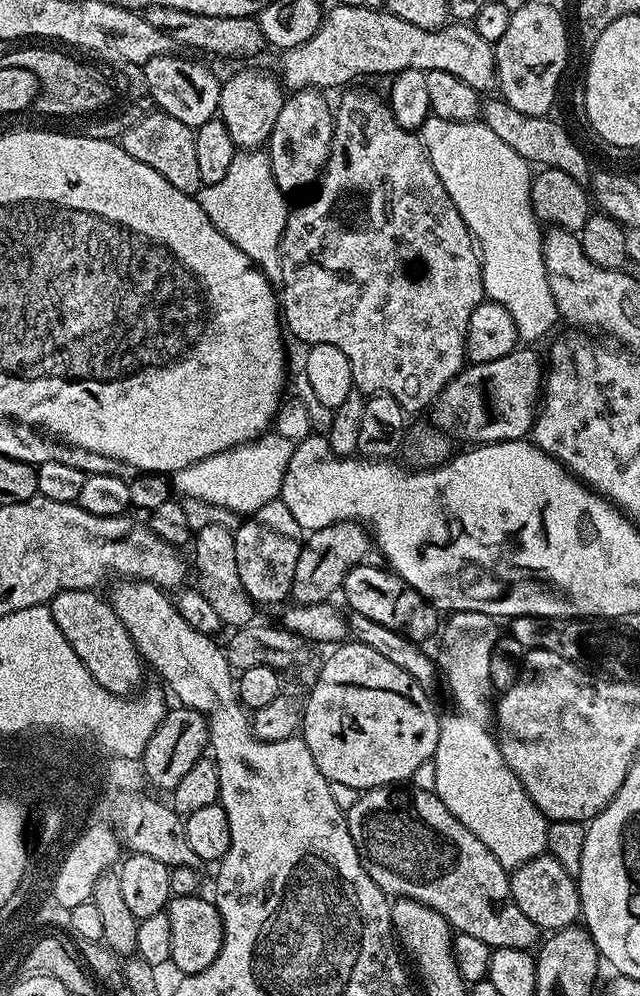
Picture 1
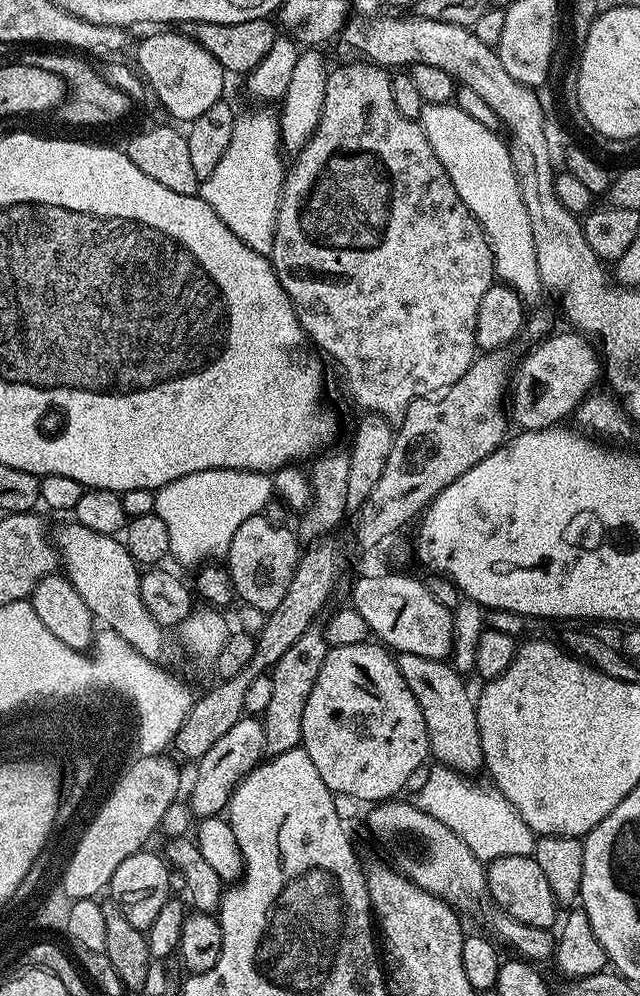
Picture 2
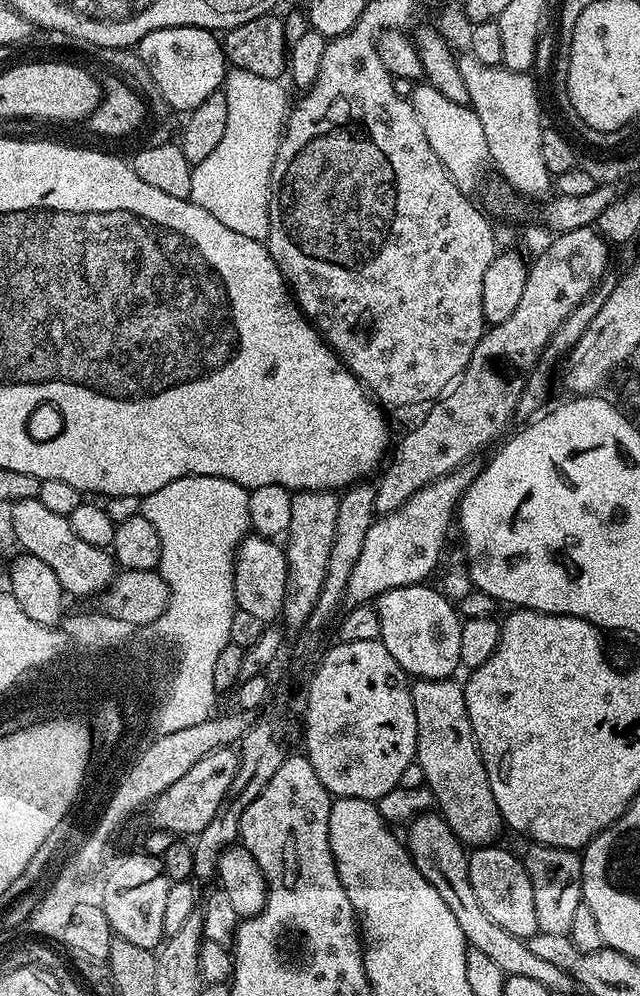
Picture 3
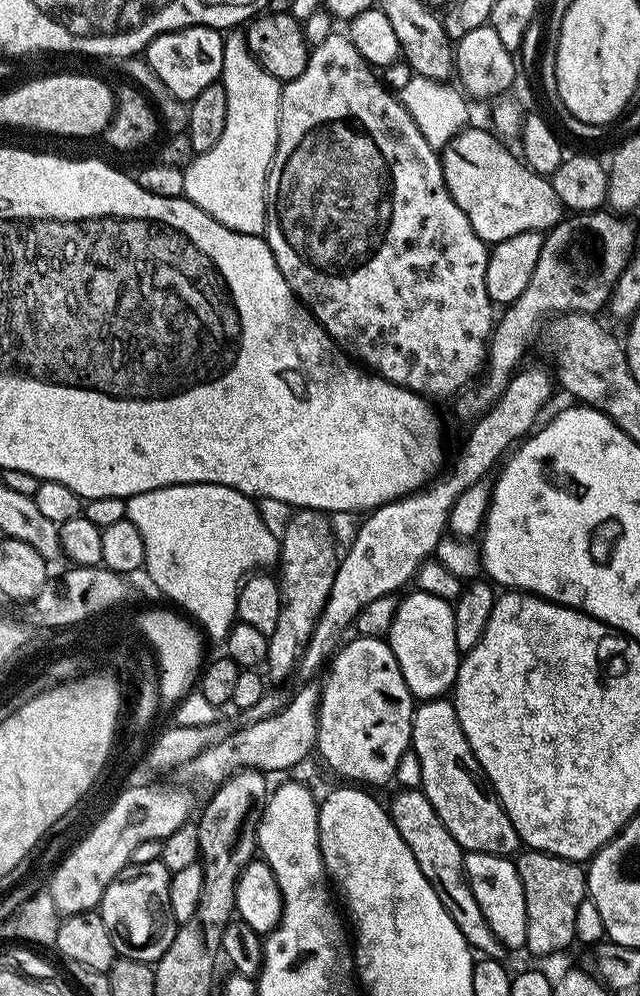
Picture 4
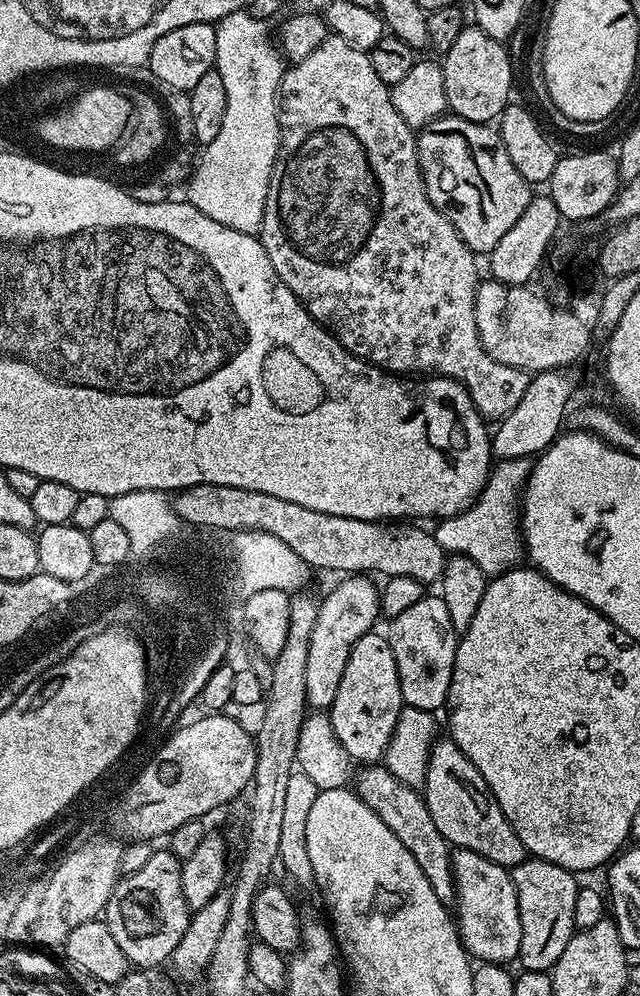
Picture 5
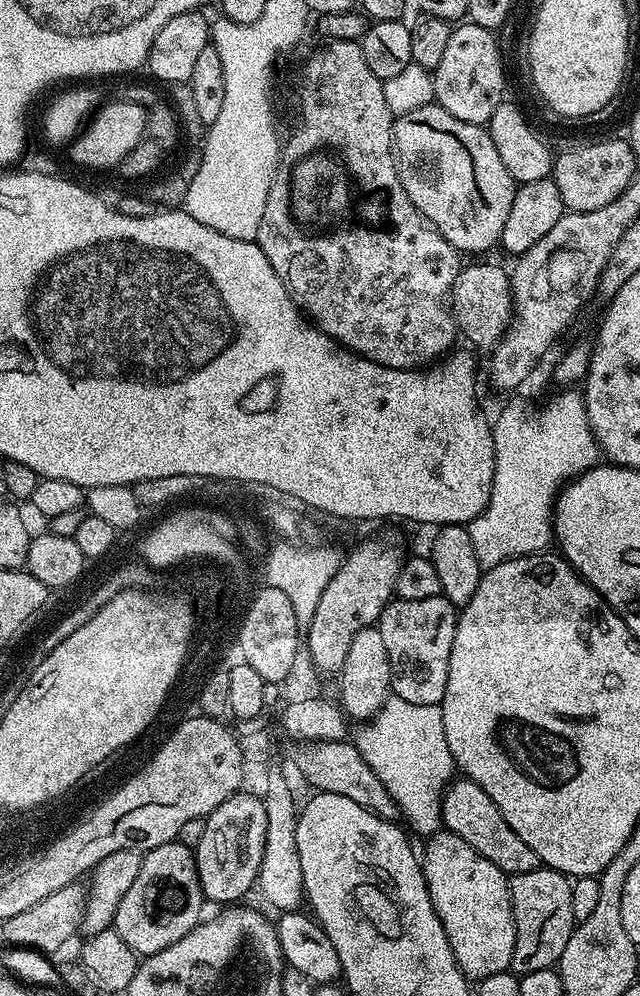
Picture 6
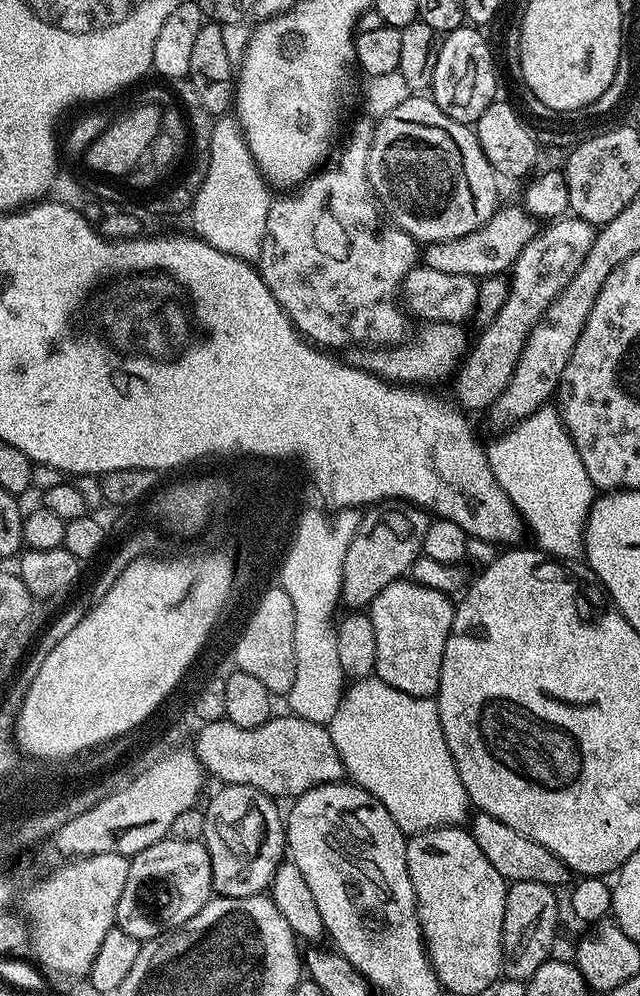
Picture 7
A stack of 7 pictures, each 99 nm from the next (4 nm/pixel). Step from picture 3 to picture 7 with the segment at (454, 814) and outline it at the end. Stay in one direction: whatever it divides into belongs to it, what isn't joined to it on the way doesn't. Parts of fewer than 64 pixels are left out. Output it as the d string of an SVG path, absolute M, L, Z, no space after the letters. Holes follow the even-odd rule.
M476 812L470 820L470 831L474 842L478 842L478 850L486 854L490 866L502 874L505 882L542 882L554 890L559 889L559 884L569 883L570 873L562 858L546 850L546 846L518 834L518 830L510 830L506 822L498 822L498 818L485 812Z

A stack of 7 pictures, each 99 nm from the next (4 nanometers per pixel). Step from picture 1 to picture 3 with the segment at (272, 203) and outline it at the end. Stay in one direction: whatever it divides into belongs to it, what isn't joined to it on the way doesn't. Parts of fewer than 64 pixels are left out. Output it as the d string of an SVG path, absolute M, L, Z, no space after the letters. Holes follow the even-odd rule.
M232 68L224 77L226 130L218 147L192 169L191 201L214 214L222 226L230 226L246 238L267 241L270 230L270 182L280 137L290 111L288 92L280 80L258 78L250 70Z

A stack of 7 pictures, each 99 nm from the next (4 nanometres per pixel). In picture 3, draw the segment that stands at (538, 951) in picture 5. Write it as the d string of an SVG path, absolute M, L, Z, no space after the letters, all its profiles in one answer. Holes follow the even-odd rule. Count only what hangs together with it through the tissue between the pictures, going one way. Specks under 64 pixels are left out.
M535 842L522 852L524 869L534 890L534 914L538 914L538 929L546 934L568 935L570 921L584 898L584 862L579 851L555 848Z

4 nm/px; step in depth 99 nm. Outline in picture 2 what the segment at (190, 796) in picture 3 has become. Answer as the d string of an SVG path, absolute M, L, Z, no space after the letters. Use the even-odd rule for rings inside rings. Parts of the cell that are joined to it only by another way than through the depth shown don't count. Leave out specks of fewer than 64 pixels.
M252 714L241 716L210 750L206 750L204 757L195 765L196 785L192 788L192 800L190 807L193 817L221 815L228 807L228 799L232 791L236 789L242 777L252 771L261 763L266 752L266 734L264 733L264 721Z

